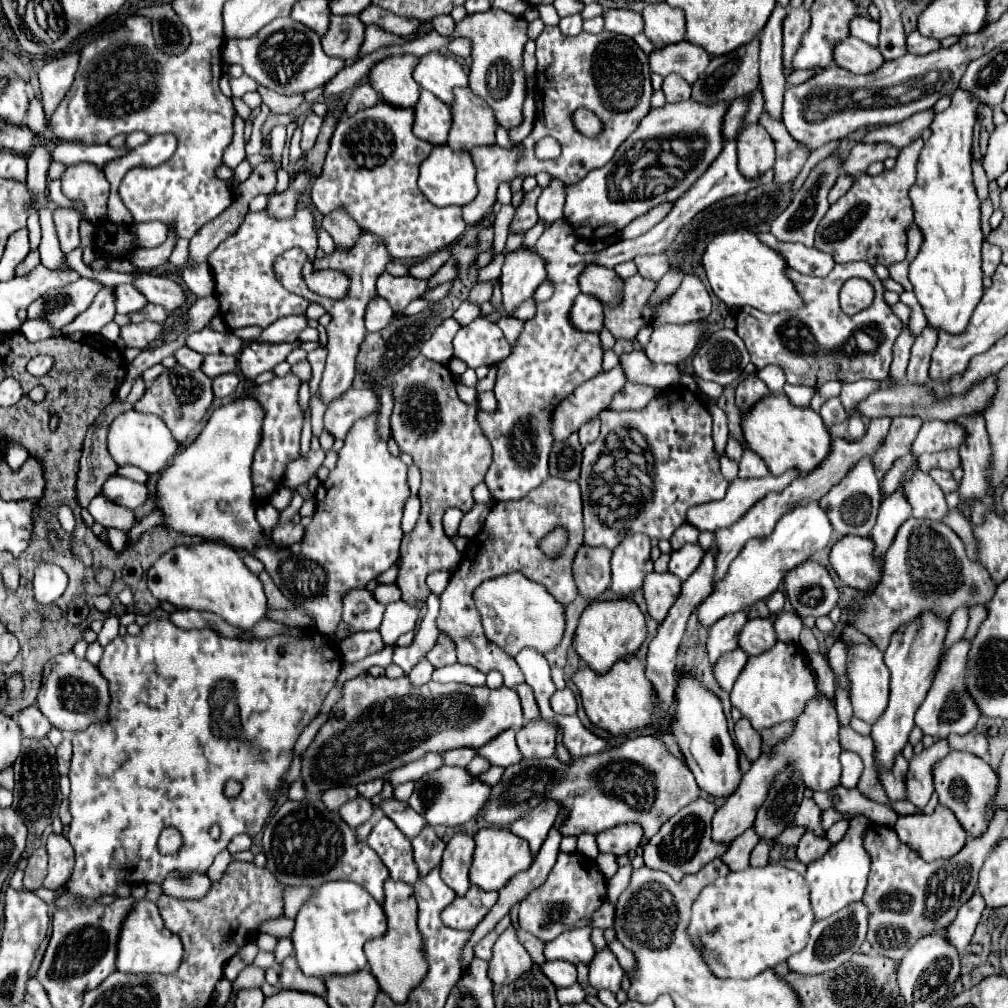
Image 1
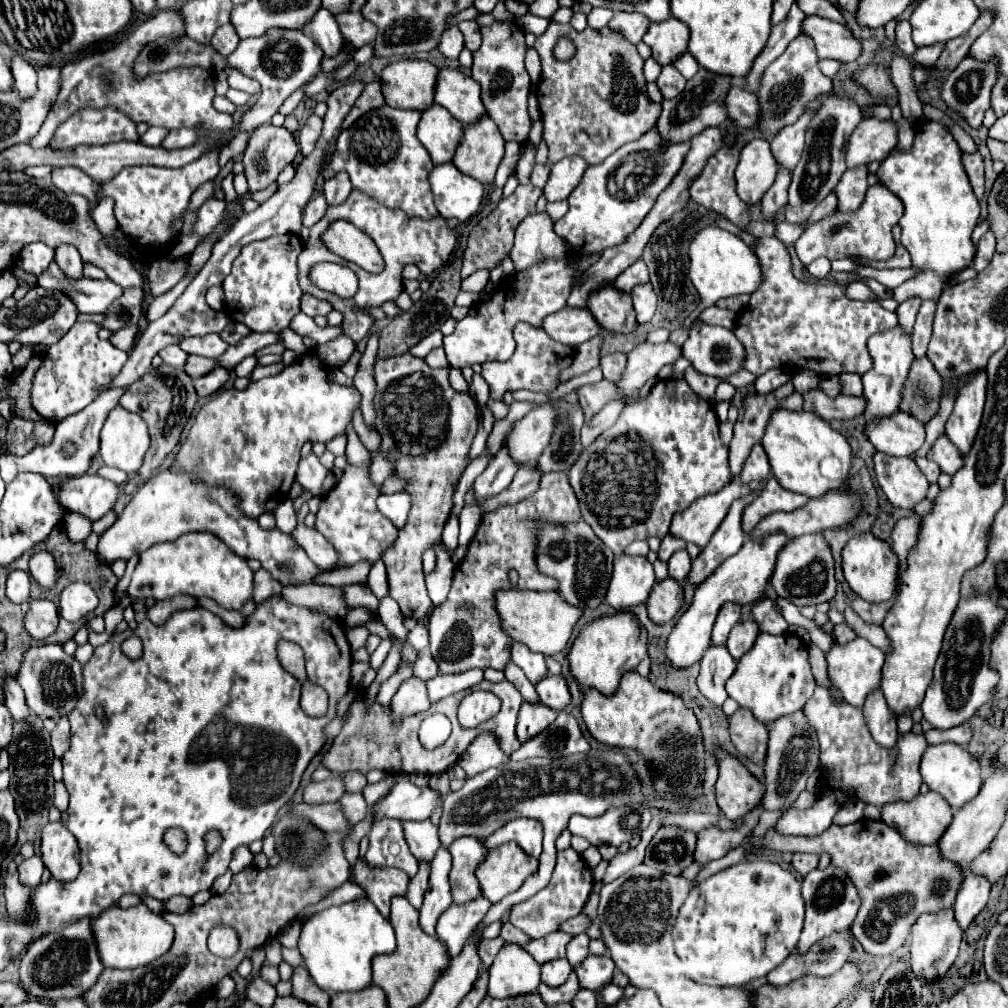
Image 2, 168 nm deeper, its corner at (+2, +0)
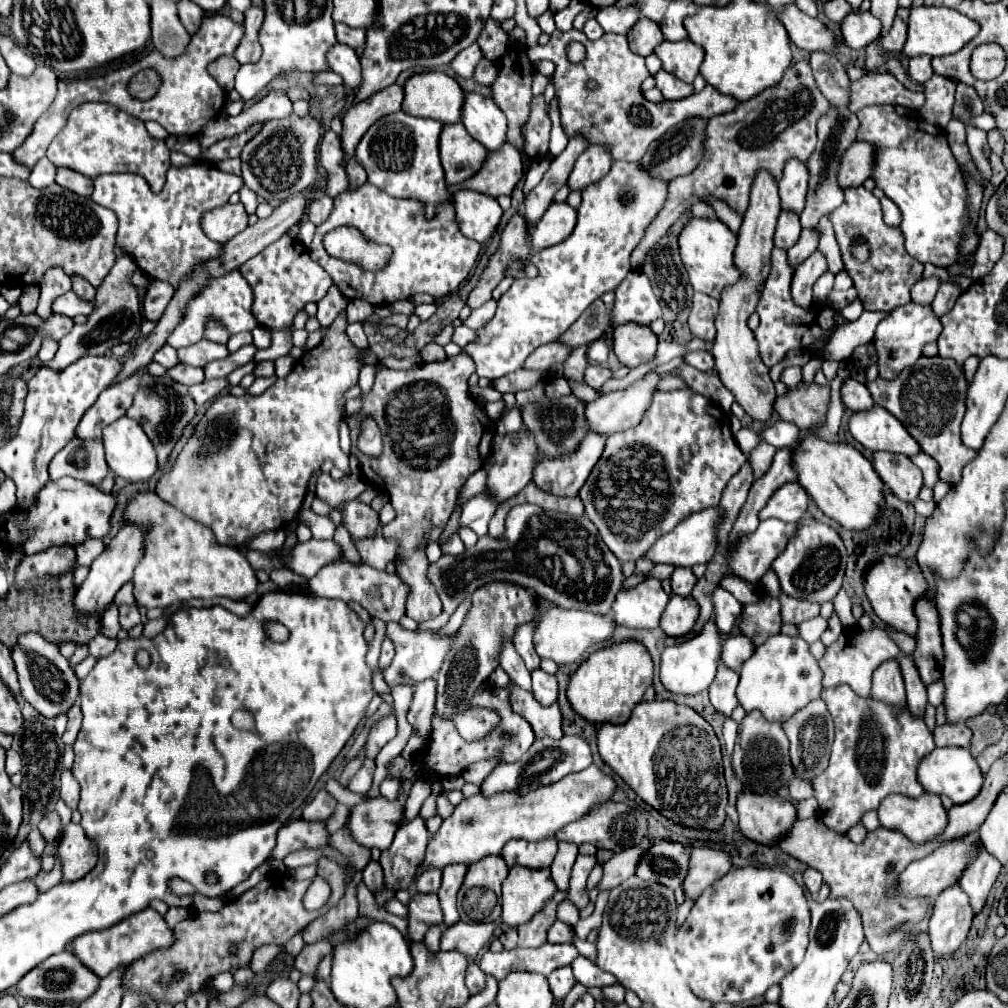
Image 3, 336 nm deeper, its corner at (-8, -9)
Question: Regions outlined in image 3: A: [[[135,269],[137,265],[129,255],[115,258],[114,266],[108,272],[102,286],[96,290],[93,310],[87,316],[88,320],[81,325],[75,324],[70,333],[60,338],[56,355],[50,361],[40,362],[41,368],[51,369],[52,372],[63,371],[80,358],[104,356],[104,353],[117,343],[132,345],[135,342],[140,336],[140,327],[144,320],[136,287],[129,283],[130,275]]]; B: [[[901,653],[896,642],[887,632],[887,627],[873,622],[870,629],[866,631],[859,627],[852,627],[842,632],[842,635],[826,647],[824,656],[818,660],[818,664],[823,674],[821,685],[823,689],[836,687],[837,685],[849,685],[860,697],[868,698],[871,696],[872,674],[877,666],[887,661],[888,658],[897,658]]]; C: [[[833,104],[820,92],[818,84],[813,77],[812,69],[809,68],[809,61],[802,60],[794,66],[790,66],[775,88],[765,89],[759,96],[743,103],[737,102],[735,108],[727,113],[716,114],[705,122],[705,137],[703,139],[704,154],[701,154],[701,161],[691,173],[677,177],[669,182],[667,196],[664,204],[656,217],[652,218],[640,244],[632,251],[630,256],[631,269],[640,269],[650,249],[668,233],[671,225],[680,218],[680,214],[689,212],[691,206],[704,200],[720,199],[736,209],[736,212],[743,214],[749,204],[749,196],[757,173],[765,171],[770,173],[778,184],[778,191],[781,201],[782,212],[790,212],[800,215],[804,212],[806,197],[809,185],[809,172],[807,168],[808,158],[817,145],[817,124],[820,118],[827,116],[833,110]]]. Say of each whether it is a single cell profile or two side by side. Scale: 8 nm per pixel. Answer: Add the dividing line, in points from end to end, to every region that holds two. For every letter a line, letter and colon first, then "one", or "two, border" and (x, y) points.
A: one
B: one
C: two, border (806, 164), (796, 159), (790, 159), (783, 167), (777, 182)

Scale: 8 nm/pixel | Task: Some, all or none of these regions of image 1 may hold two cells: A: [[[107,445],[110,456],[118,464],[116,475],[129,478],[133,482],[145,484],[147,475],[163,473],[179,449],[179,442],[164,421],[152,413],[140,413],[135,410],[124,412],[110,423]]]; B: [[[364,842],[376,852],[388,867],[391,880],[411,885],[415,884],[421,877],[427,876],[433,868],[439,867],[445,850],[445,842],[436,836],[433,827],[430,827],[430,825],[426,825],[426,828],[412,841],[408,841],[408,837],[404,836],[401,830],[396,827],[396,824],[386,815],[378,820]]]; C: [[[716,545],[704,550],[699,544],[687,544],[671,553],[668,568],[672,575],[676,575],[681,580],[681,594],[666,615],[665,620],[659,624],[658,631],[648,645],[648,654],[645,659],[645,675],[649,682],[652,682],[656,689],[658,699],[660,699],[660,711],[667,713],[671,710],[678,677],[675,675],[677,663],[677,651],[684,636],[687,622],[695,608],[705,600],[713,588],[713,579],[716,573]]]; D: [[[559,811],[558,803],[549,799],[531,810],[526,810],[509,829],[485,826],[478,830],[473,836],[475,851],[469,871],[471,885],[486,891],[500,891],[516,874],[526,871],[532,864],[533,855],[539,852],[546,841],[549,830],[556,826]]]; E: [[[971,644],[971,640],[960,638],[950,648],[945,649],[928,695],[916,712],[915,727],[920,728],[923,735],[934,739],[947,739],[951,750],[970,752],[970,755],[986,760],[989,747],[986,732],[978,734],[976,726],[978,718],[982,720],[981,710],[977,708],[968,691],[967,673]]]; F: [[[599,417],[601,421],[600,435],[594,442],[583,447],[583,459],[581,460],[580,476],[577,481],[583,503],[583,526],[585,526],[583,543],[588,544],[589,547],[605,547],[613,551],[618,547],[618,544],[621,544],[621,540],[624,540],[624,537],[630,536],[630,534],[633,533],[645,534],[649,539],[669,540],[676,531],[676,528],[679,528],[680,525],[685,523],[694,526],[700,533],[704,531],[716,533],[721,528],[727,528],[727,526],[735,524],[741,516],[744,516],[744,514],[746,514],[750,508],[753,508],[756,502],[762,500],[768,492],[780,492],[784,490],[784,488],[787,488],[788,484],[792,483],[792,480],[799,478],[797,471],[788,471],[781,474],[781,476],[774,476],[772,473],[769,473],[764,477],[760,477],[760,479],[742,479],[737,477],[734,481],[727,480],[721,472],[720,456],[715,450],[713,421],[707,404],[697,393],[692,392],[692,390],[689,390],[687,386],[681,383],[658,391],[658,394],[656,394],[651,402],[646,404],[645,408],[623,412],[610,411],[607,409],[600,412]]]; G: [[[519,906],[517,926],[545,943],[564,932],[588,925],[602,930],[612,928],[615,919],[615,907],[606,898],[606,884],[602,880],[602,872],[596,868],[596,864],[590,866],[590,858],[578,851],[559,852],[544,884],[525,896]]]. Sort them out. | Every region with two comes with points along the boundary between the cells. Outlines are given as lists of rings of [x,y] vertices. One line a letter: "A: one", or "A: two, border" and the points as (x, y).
A: two, border (118, 467), (128, 464), (136, 465), (147, 474)
B: two, border (411, 841), (412, 857), (417, 872), (421, 876)
C: two, border (705, 550), (695, 569), (681, 581)
D: two, border (509, 828), (527, 842), (529, 850), (533, 854)
E: two, border (977, 729), (963, 734), (949, 734), (947, 738)
F: two, border (731, 481), (725, 493), (719, 499), (692, 506), (686, 512), (685, 522)
G: two, border (606, 898), (590, 916), (591, 924)

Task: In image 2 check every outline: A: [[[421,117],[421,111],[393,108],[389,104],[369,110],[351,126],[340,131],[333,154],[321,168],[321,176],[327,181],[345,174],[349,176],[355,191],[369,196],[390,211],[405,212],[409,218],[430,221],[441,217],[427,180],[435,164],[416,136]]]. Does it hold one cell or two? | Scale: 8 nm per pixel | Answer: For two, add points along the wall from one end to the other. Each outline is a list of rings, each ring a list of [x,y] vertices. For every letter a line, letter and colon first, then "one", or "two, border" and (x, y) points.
A: one

